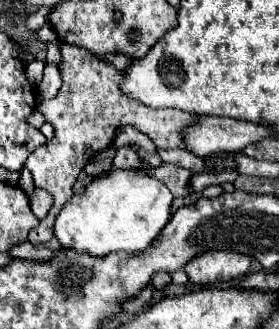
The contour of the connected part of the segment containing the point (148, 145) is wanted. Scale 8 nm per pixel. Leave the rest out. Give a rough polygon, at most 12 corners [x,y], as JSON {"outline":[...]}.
{"outline":[[120,126],[116,130],[116,146],[136,142],[142,148],[156,150],[146,134],[134,126]]}

